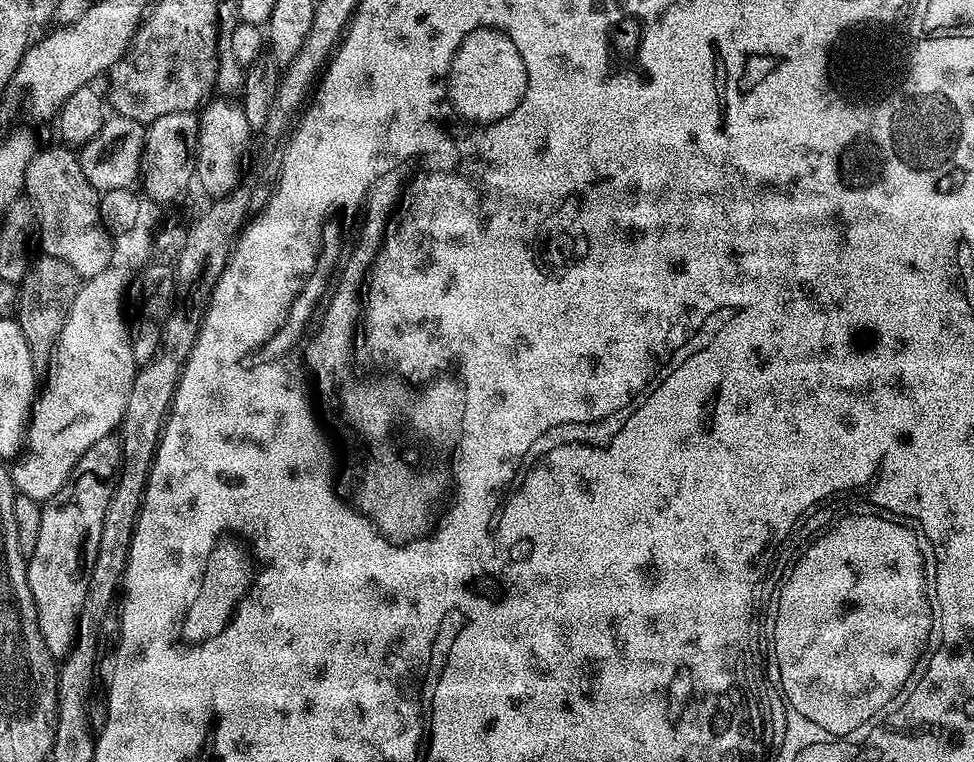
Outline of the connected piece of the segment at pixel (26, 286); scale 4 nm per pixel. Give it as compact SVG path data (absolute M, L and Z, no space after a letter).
M37 255L28 265L28 272L18 285L16 293L16 311L14 319L26 337L26 346L30 346L30 358L37 373L49 371L54 360L54 349L62 332L66 314L70 314L70 306L78 294L82 280L76 271L66 262L53 256Z

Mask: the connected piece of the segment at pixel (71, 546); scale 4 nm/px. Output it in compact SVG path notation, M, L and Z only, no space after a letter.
M115 435L98 438L98 442L78 458L72 477L62 490L58 490L58 494L49 498L42 507L38 546L34 546L34 554L27 557L28 581L38 614L38 630L42 630L42 642L46 642L46 650L50 650L54 658L67 656L76 641L76 627L86 602L94 558L98 558L102 518L106 518L106 505L110 502L112 485L119 471L119 439Z

